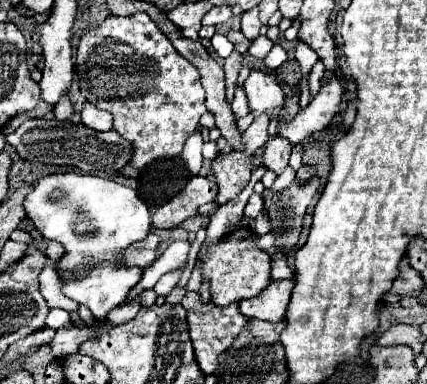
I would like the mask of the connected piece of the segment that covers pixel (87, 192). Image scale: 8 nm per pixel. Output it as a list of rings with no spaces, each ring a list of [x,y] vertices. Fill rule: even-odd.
[[[51,173],[35,179],[35,187],[25,199],[25,209],[43,239],[63,245],[63,259],[57,269],[63,293],[89,307],[95,317],[103,317],[113,307],[121,305],[141,281],[141,267],[115,265],[115,261],[123,263],[129,245],[143,241],[151,231],[151,213],[131,187],[109,177],[87,173]],[[81,261],[87,261],[89,267],[83,275],[77,275],[75,269]]]

